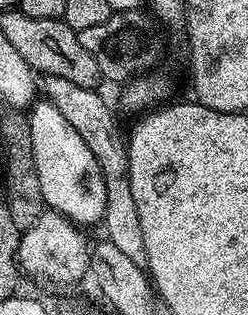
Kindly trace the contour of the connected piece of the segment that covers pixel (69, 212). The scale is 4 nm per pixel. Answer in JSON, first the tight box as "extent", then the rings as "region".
{"extent":[28,101,107,225],"region":[[[47,101],[34,102],[28,112],[28,117],[31,129],[31,149],[35,153],[35,169],[39,173],[39,189],[43,189],[46,208],[60,212],[61,215],[65,215],[78,225],[100,224],[105,218],[107,193],[103,173],[91,149],[87,149],[87,141],[83,141],[83,137],[79,137],[79,133],[75,133],[75,129],[71,129],[71,125],[63,121],[63,113],[59,113],[59,109],[55,109],[55,105]]]}

